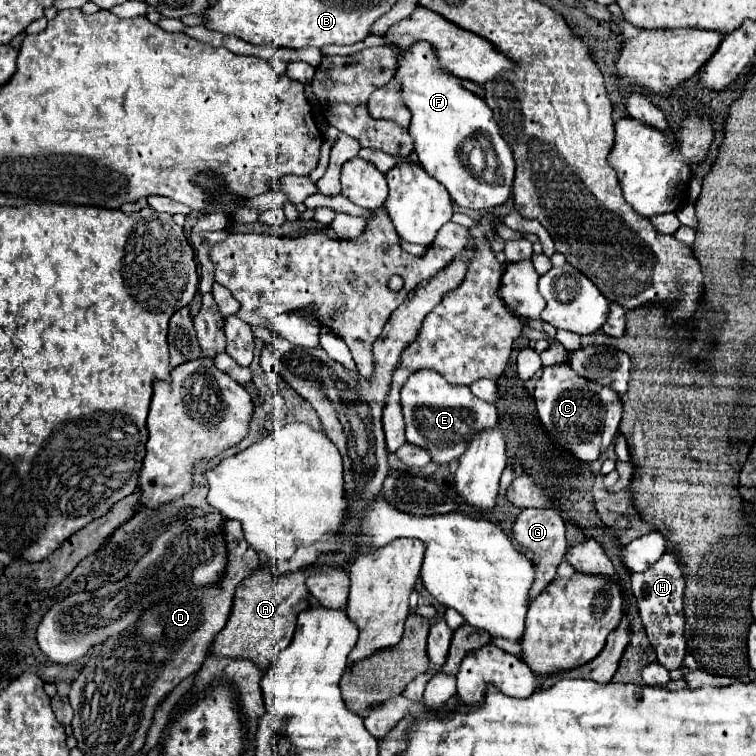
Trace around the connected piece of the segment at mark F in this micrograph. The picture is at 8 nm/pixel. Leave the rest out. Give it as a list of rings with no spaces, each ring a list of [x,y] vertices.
[[[416,43],[408,51],[400,51],[400,67],[396,71],[396,79],[402,83],[400,97],[412,111],[410,121],[410,135],[414,137],[414,151],[420,159],[420,165],[438,179],[446,191],[450,193],[450,199],[466,209],[474,211],[488,211],[502,203],[506,203],[512,197],[512,183],[514,183],[514,157],[510,145],[502,139],[500,127],[494,121],[494,115],[484,99],[476,97],[474,93],[462,89],[462,81],[458,77],[452,77],[444,73],[438,65],[438,59],[434,55],[434,49],[428,43]]]

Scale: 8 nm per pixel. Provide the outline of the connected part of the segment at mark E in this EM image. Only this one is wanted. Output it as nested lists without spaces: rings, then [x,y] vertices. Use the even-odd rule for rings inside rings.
[[[422,369],[408,377],[408,383],[404,383],[400,391],[400,403],[406,421],[406,441],[428,449],[432,461],[438,465],[458,459],[478,431],[498,425],[498,413],[494,405],[480,401],[464,385],[452,385],[444,381],[444,377],[432,369]]]

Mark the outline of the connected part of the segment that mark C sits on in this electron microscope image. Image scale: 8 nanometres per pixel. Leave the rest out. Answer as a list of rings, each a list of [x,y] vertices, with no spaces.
[[[568,363],[544,367],[534,389],[536,409],[544,429],[556,443],[566,447],[580,461],[596,461],[618,433],[622,419],[622,403],[616,391],[600,383],[590,383],[578,377]]]

